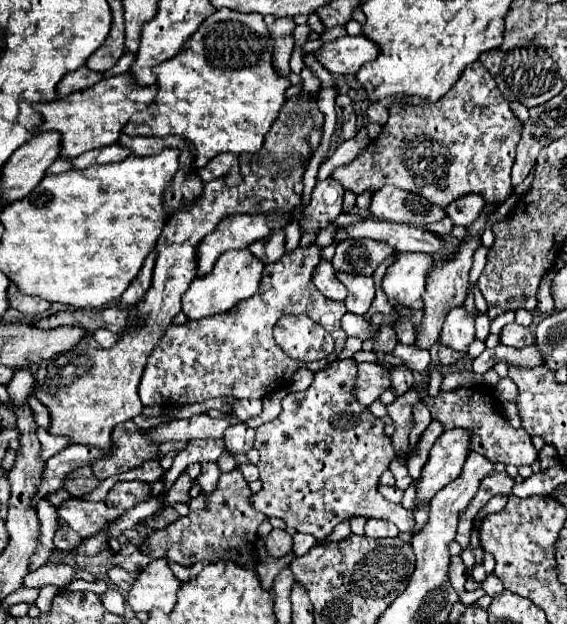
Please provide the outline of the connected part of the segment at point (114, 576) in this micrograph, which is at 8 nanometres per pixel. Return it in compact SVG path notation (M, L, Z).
M113 567L107 575L109 575L109 579L111 579L121 591L129 591L129 589L133 587L135 579L137 579L137 573L129 573L129 571L121 569L121 567Z

